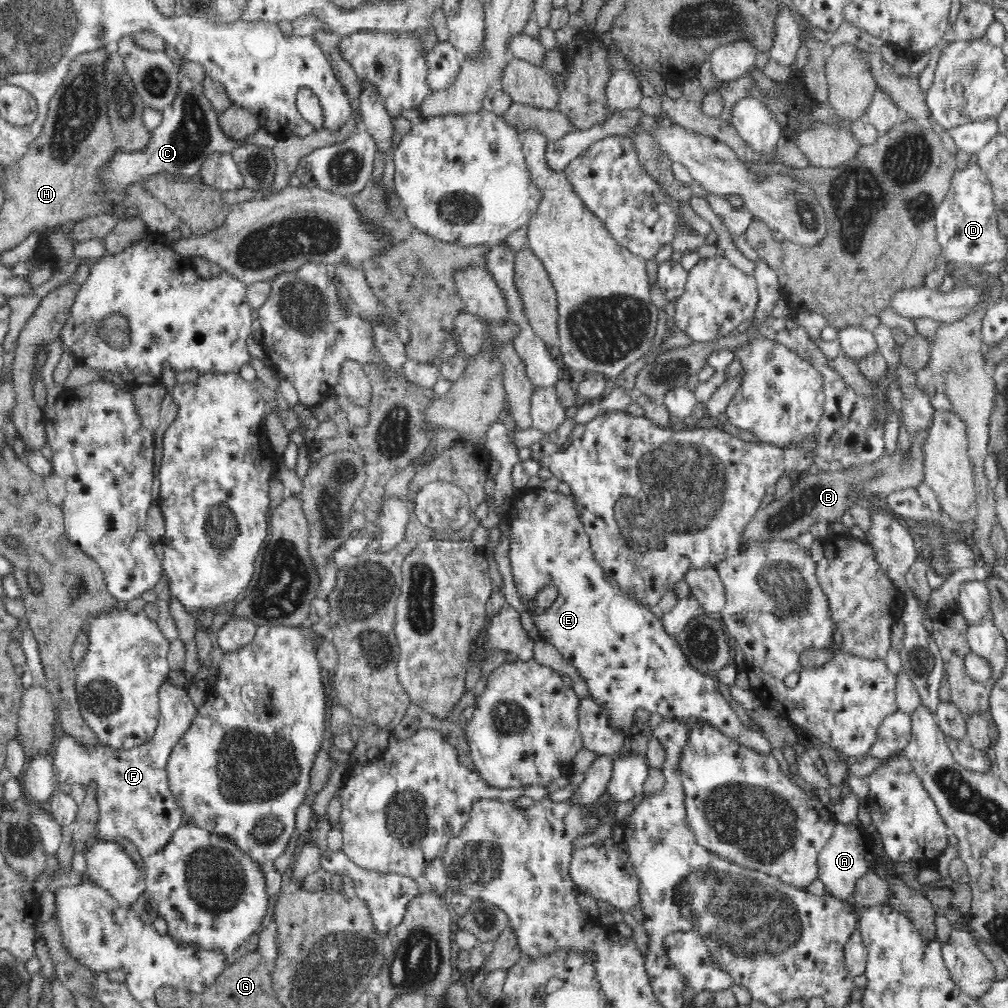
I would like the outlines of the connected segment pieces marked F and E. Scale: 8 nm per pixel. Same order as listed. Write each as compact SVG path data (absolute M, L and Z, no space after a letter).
M167 680L160 685L157 695L159 696L159 711L155 731L148 740L138 746L116 750L98 744L88 750L70 735L65 735L56 742L52 751L53 774L56 783L64 782L70 785L77 783L80 786L86 786L90 781L96 783L97 804L100 806L100 824L98 824L100 840L117 842L119 838L125 838L138 848L143 859L159 853L183 824L182 810L176 805L173 794L168 788L166 761L172 747L188 728L191 718L195 715L194 703L183 687L174 686Z
M541 488L533 490L530 496L514 495L512 508L506 517L511 526L510 561L513 580L521 597L522 604L528 605L530 599L542 588L552 586L557 591L556 602L545 614L531 614L534 625L540 630L543 638L563 655L563 658L586 680L589 692L596 701L606 703L606 707L618 726L626 729L629 735L638 708L648 712L657 712L665 718L693 722L706 720L730 740L746 748L770 756L771 742L758 730L745 726L740 716L730 707L730 703L716 688L717 681L713 676L702 674L691 666L687 656L680 650L676 636L668 634L658 618L649 607L641 605L633 597L617 586L616 582L596 563L590 549L590 538L578 521L576 509L570 496L562 493L545 493Z

